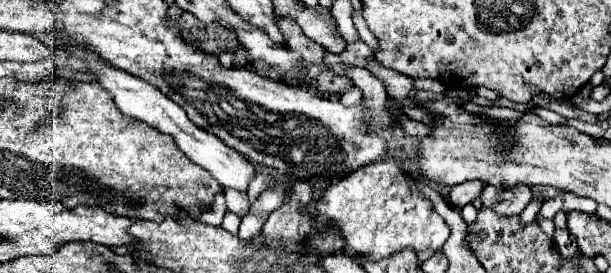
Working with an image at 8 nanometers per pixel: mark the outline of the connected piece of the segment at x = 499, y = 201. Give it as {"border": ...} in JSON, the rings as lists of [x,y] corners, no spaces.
{"border":[[[485,186],[481,192],[483,210],[495,210],[499,216],[515,216],[521,214],[523,208],[531,202],[531,188],[503,188],[503,186]]]}

